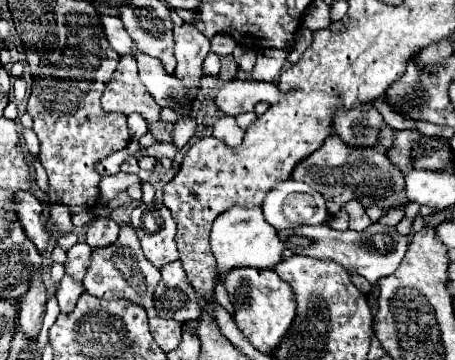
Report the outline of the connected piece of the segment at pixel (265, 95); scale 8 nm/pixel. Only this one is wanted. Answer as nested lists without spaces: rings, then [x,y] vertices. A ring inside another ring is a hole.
[[[236,79],[226,83],[216,93],[216,105],[226,115],[238,115],[246,111],[254,111],[254,105],[258,101],[278,101],[286,95],[282,89],[278,89],[272,81],[254,81],[254,79]]]

